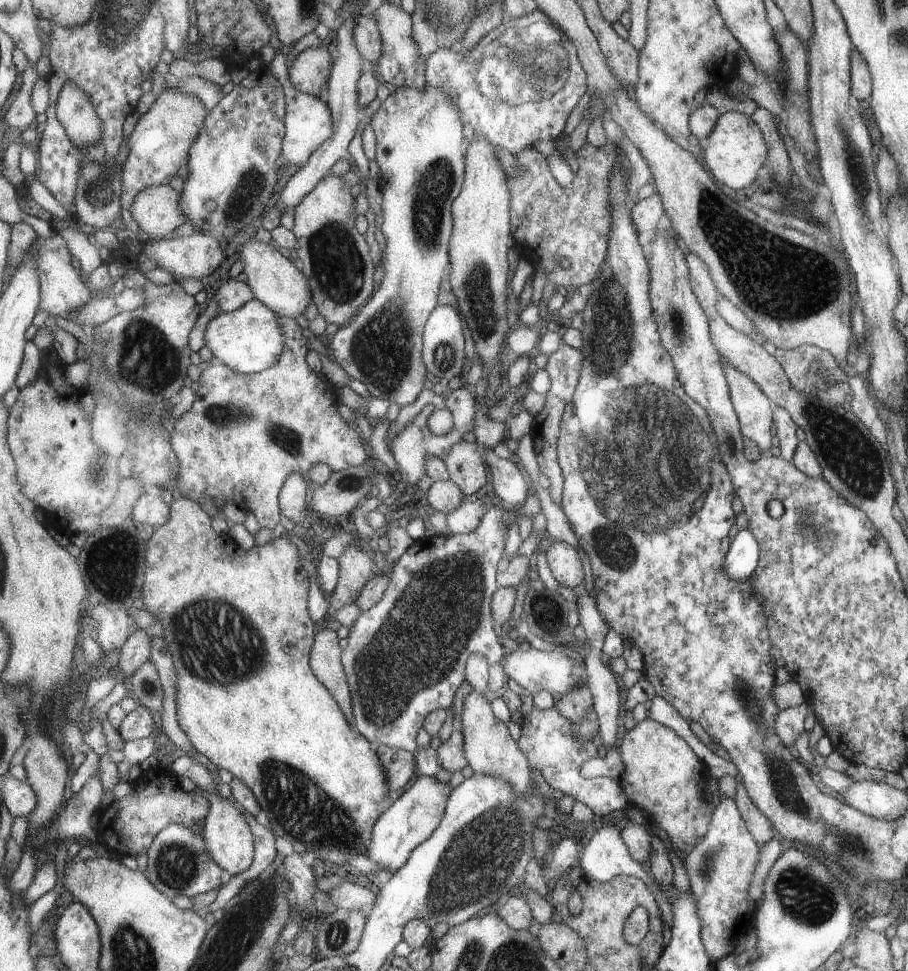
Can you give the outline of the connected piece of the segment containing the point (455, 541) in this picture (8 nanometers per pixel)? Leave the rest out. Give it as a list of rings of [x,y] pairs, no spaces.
[[[497,501],[486,508],[479,524],[469,534],[452,535],[451,533],[439,533],[435,536],[424,535],[422,538],[414,540],[414,543],[395,560],[387,588],[383,591],[381,598],[373,606],[370,606],[367,610],[359,614],[354,620],[353,626],[349,628],[342,661],[344,662],[353,693],[354,734],[363,735],[374,748],[378,746],[390,746],[414,753],[417,749],[416,733],[419,732],[428,714],[435,709],[449,708],[449,704],[454,701],[453,694],[456,694],[455,690],[459,688],[461,681],[465,678],[464,666],[469,654],[477,653],[483,655],[488,662],[488,683],[486,688],[493,692],[493,690],[497,690],[503,684],[504,670],[501,670],[501,665],[503,664],[501,658],[503,658],[505,650],[501,648],[501,644],[499,644],[499,640],[495,636],[496,632],[493,632],[491,602],[493,594],[498,587],[495,586],[497,560],[501,558],[503,542],[505,542],[505,536],[507,536],[507,528],[509,528],[509,524],[511,524],[513,518],[515,518],[515,514],[511,510],[507,510],[507,508],[499,508],[499,502]]]

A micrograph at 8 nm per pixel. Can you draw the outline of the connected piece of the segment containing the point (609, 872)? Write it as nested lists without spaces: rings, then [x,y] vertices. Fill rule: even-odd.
[[[605,824],[597,829],[589,838],[587,844],[582,848],[581,856],[577,861],[582,870],[583,879],[593,879],[597,882],[605,882],[617,875],[629,875],[641,879],[651,893],[653,893],[655,903],[659,908],[659,913],[661,913],[661,921],[664,925],[671,926],[673,915],[669,899],[663,891],[658,889],[652,878],[647,876],[647,874],[641,869],[642,864],[631,858],[627,846],[625,846],[625,843],[621,838],[620,831],[617,830],[614,825]],[[657,894],[659,894],[659,896],[657,896]]]

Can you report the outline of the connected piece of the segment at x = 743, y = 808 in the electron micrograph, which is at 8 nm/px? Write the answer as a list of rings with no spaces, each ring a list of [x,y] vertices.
[[[743,785],[736,786],[735,803],[744,817],[744,821],[748,823],[748,830],[752,833],[752,837],[757,839],[759,846],[763,846],[769,839],[775,836],[772,824],[753,804]]]

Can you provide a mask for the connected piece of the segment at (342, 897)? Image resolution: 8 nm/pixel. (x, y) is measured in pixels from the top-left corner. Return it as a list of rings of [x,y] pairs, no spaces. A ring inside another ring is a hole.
[[[353,882],[336,886],[329,894],[330,902],[336,909],[360,910],[365,915],[369,914],[376,897],[371,891]]]

